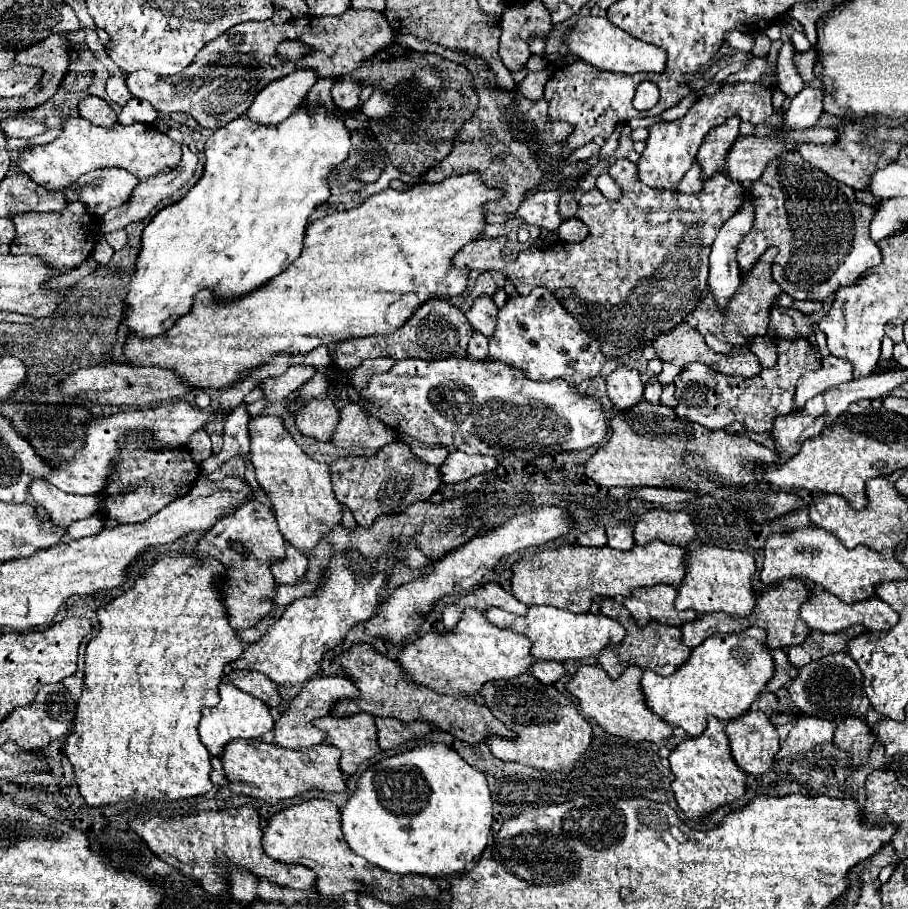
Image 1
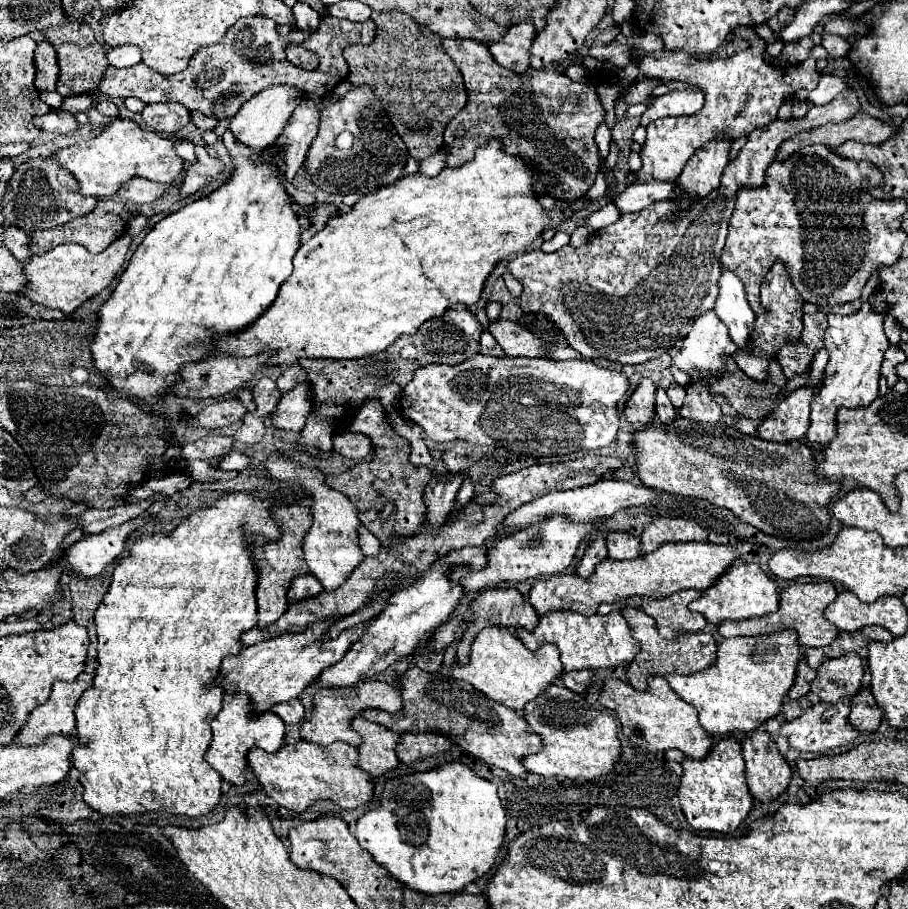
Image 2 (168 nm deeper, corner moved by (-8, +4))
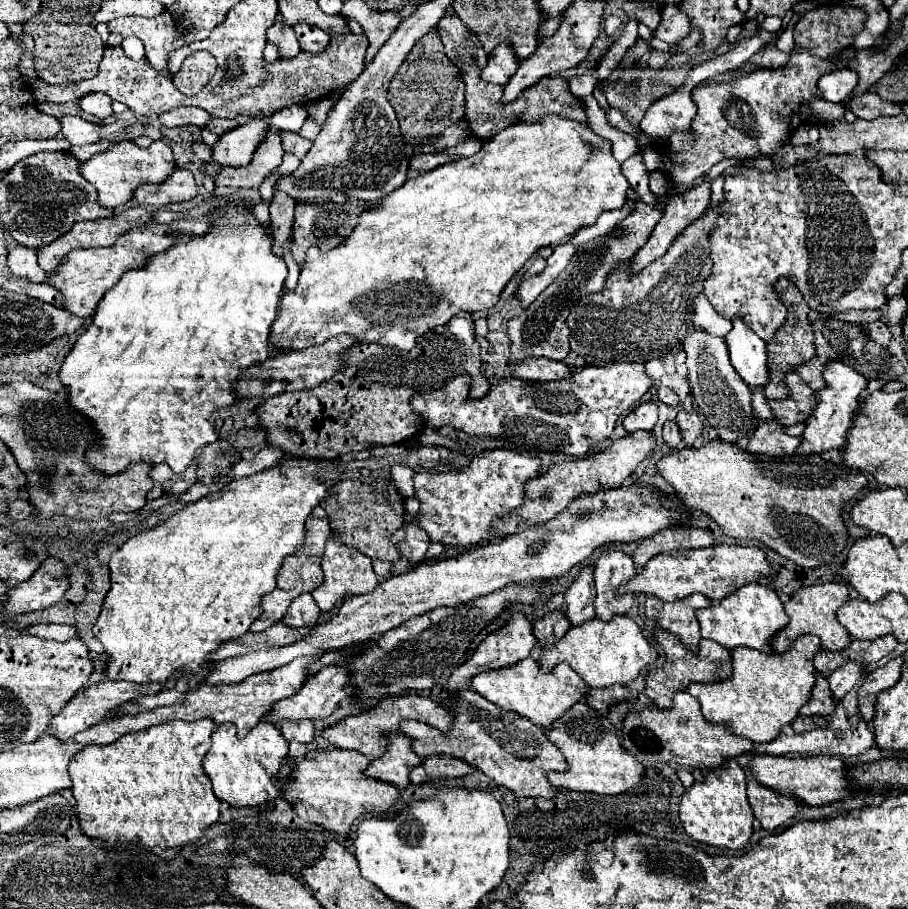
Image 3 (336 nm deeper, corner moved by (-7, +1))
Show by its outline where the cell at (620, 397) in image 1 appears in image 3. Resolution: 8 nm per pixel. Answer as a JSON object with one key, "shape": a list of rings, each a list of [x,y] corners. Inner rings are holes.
{"shape":[[[654,402],[640,404],[624,418],[626,432],[638,432],[638,430],[652,430],[658,420],[658,408]]]}

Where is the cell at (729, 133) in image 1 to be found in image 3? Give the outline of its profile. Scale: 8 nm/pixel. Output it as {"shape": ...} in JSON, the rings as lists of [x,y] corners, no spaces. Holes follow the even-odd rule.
{"shape":[[[704,182],[702,186],[696,186],[680,196],[670,196],[660,222],[654,226],[644,248],[640,248],[640,252],[634,256],[630,274],[638,274],[644,266],[664,256],[670,244],[684,232],[686,226],[690,226],[694,220],[702,216],[708,204],[710,204],[710,182]]]}

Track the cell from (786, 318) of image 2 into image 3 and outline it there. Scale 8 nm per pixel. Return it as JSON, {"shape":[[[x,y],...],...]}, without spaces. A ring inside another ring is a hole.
{"shape":[[[782,278],[778,284],[776,284],[776,292],[778,292],[778,298],[788,306],[788,320],[786,324],[774,334],[772,342],[768,342],[768,368],[770,368],[770,382],[766,384],[764,388],[764,396],[768,400],[784,400],[788,398],[790,390],[786,386],[786,374],[796,370],[798,364],[802,362],[808,362],[812,356],[814,356],[814,330],[812,330],[812,324],[808,320],[808,304],[804,302],[800,290],[788,282],[786,278]]]}

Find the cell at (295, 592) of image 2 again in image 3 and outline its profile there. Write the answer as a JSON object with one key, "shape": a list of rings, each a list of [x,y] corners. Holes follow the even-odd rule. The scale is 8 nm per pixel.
{"shape":[[[302,594],[298,596],[292,604],[282,622],[290,628],[302,628],[302,626],[314,626],[318,622],[320,610],[312,598],[312,594]]]}

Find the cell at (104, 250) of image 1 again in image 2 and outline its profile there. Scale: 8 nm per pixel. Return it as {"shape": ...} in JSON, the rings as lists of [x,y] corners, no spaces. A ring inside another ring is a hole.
{"shape":[[[121,235],[119,239],[115,239],[115,243],[111,243],[111,247],[107,247],[105,251],[97,255],[73,243],[53,247],[51,251],[43,255],[33,255],[27,263],[21,263],[23,275],[27,279],[27,285],[23,287],[21,295],[27,295],[27,299],[31,299],[33,303],[41,303],[43,307],[59,309],[69,315],[81,303],[99,295],[107,285],[111,285],[113,277],[123,269],[129,243],[131,243],[131,237]]]}

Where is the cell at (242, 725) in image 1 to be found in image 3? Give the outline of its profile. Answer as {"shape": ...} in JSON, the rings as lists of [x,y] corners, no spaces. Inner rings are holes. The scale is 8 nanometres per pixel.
{"shape":[[[260,722],[246,738],[236,738],[232,724],[222,724],[212,734],[212,746],[204,758],[204,772],[212,780],[218,800],[234,808],[250,808],[274,802],[282,794],[282,786],[276,780],[290,776],[292,764],[288,756],[288,742],[280,730],[268,722]]]}

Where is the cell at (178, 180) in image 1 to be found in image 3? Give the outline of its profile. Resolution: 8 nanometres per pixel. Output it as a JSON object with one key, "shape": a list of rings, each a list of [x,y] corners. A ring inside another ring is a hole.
{"shape":[[[270,126],[264,142],[260,142],[254,158],[244,168],[222,168],[216,174],[216,186],[232,186],[232,188],[258,188],[262,180],[282,164],[282,134]]]}

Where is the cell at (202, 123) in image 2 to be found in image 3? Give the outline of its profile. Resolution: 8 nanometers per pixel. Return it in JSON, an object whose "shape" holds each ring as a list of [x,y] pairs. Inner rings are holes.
{"shape":[[[212,118],[210,122],[208,122],[208,130],[210,132],[214,132],[214,134],[224,134],[224,132],[230,132],[232,128],[236,128],[238,126],[238,122],[236,120],[228,120],[228,118]]]}

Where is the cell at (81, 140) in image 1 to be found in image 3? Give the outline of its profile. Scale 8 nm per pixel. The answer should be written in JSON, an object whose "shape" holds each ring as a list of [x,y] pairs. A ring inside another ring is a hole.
{"shape":[[[162,140],[152,142],[148,148],[138,148],[134,142],[120,142],[120,144],[112,146],[108,152],[98,154],[98,156],[90,158],[88,162],[82,162],[80,172],[88,182],[92,182],[96,186],[98,202],[102,206],[120,208],[128,200],[132,200],[132,194],[140,184],[164,182],[172,174],[174,166],[176,166],[176,162],[172,158],[172,150]]]}

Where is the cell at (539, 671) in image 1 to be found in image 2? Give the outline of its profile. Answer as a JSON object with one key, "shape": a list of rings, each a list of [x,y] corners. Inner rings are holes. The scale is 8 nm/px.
{"shape":[[[563,671],[563,675],[559,675],[559,683],[575,693],[583,693],[591,677],[593,677],[591,671],[571,671],[571,673]]]}

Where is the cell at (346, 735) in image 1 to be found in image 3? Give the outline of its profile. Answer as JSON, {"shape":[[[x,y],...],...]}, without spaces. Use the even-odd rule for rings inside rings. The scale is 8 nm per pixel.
{"shape":[[[394,732],[390,736],[390,748],[388,752],[382,756],[382,758],[376,758],[370,762],[370,766],[366,768],[366,774],[370,778],[376,778],[380,782],[388,782],[388,784],[394,784],[396,788],[406,788],[410,784],[410,772],[414,766],[420,766],[420,758],[412,752],[412,740],[406,738],[406,734],[398,734]]]}

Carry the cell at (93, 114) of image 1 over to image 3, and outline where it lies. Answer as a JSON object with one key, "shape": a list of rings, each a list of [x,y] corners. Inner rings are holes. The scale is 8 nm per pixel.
{"shape":[[[94,92],[94,94],[86,94],[86,98],[78,100],[80,108],[88,114],[94,114],[98,118],[108,118],[112,116],[112,100],[110,96],[102,94],[102,92]]]}

